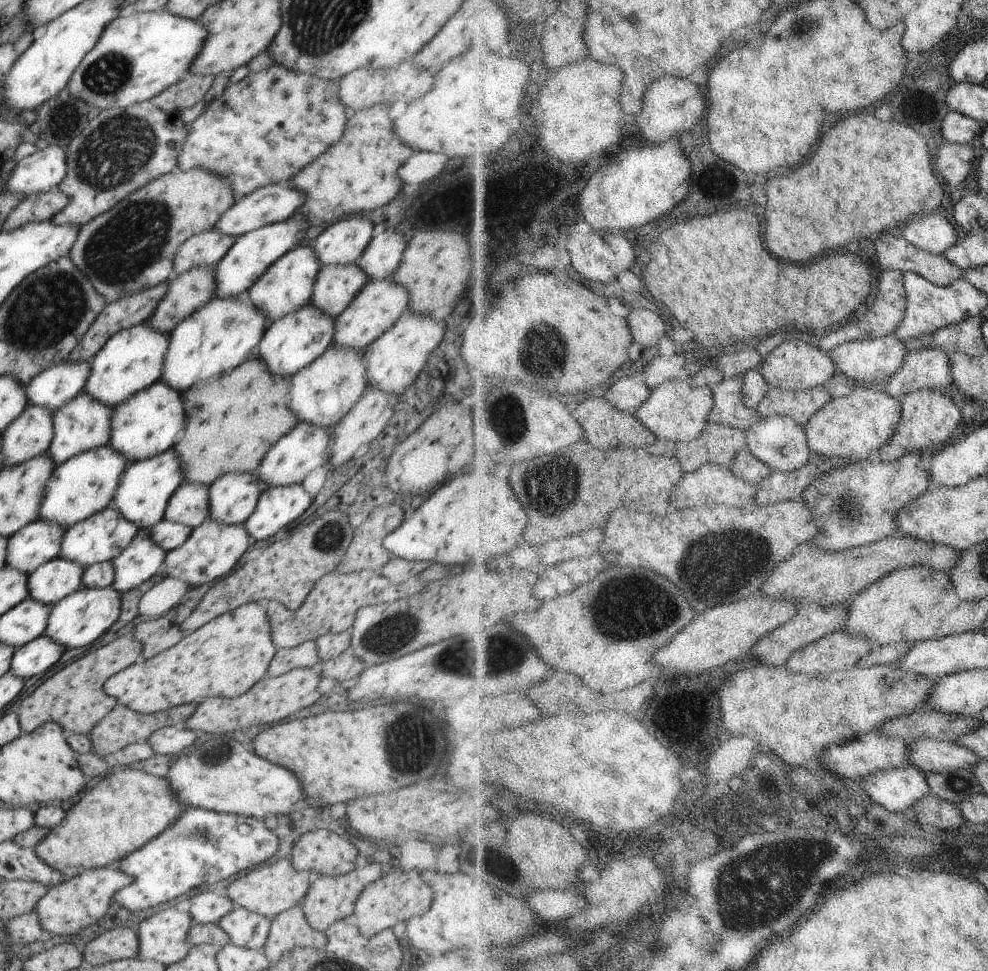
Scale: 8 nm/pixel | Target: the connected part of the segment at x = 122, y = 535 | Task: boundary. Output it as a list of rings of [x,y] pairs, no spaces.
[[[108,506],[96,514],[73,524],[66,529],[59,550],[59,556],[72,562],[79,562],[83,568],[102,561],[113,561],[137,535],[139,528],[114,506]]]

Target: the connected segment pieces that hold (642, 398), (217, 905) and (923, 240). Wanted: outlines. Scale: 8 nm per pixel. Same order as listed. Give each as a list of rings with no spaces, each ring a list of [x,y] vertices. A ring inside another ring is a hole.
[[[626,377],[613,384],[606,397],[621,411],[636,412],[648,402],[653,391],[647,383],[643,384],[634,378]]]
[[[214,890],[196,894],[196,896],[190,899],[190,902],[189,913],[196,925],[205,925],[208,923],[218,924],[219,920],[225,914],[228,914],[235,908],[234,902],[228,896],[218,894]]]
[[[938,214],[922,215],[904,226],[904,236],[918,248],[926,249],[934,254],[942,254],[953,244],[958,236],[952,226]]]

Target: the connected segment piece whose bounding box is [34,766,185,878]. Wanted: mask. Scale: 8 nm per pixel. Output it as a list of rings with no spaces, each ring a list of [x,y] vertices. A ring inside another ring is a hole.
[[[130,766],[109,771],[101,777],[97,786],[80,796],[56,826],[47,831],[47,835],[35,846],[35,855],[45,865],[55,868],[64,878],[72,878],[92,869],[116,866],[127,854],[142,848],[169,827],[184,809],[185,805],[173,795],[164,777],[148,775],[143,770]]]

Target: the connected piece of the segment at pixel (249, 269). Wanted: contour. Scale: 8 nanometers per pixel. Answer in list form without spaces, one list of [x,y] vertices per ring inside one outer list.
[[[294,214],[283,221],[267,224],[240,235],[224,255],[224,258],[216,265],[217,292],[215,296],[230,298],[246,296],[249,288],[256,284],[256,281],[276,260],[300,244],[300,240],[304,237],[302,232],[308,227],[306,220]]]

